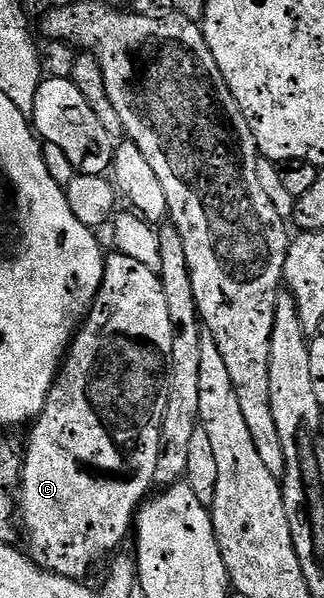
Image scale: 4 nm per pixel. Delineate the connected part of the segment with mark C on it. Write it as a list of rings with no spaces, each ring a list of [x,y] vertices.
[[[118,252],[108,253],[103,263],[103,283],[97,292],[95,302],[87,311],[83,325],[79,327],[75,337],[71,339],[71,344],[67,347],[67,357],[59,367],[59,375],[55,377],[55,382],[51,385],[47,402],[43,405],[39,417],[34,419],[33,425],[30,427],[30,429],[32,428],[31,439],[26,439],[25,442],[23,474],[19,478],[19,493],[17,495],[17,518],[21,523],[22,533],[23,530],[27,533],[28,547],[26,546],[26,549],[29,551],[29,557],[38,566],[50,570],[53,574],[83,580],[86,579],[87,569],[94,562],[101,561],[103,557],[106,559],[108,555],[122,547],[119,545],[126,538],[128,541],[133,530],[135,516],[155,486],[157,452],[161,448],[161,420],[165,420],[165,404],[169,404],[167,371],[171,369],[172,356],[173,324],[169,324],[169,308],[157,271],[153,268],[145,268],[145,264],[133,260],[133,256],[125,256]]]

